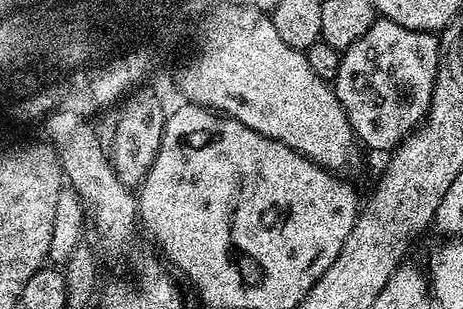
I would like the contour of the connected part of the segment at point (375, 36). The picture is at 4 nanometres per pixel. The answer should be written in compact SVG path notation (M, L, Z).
M375 17L372 28L364 32L347 50L341 51L342 59L336 76L332 79L334 95L340 100L344 112L354 130L354 136L363 147L370 150L393 152L409 134L413 134L426 120L430 111L430 97L438 75L437 33L429 30L404 28L392 20Z

